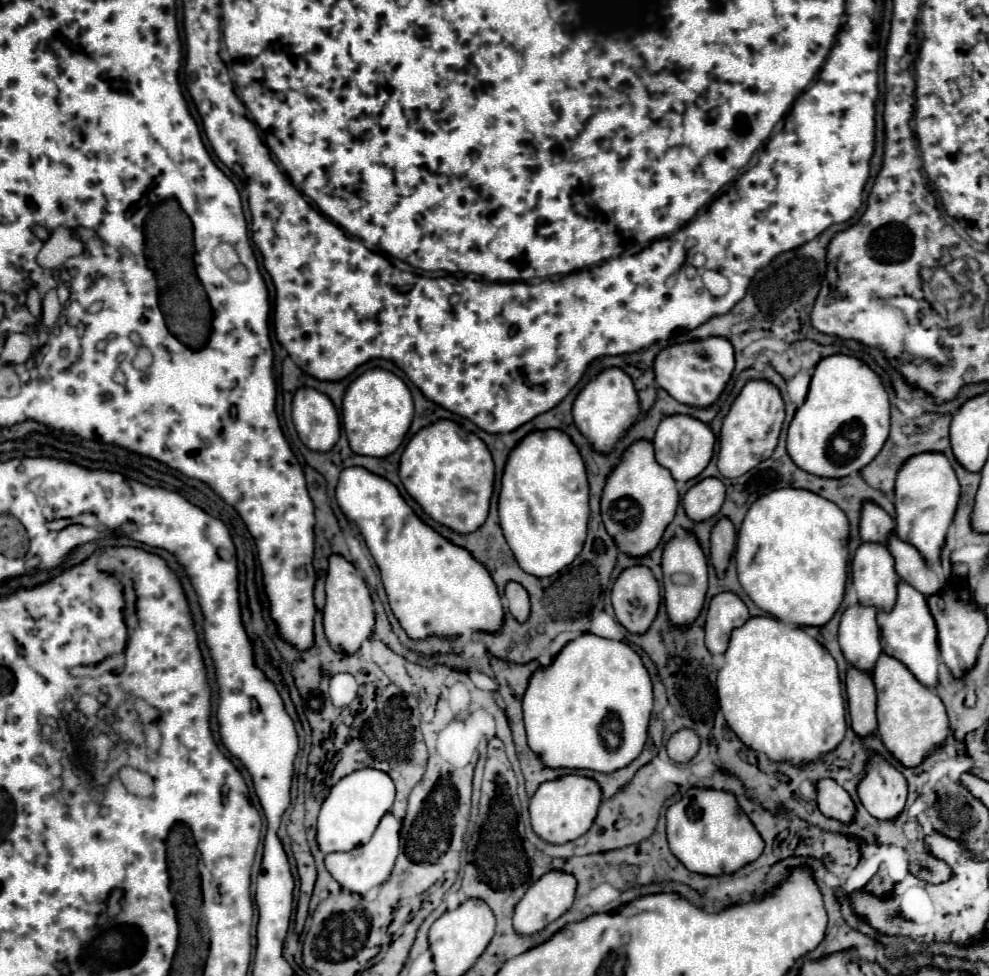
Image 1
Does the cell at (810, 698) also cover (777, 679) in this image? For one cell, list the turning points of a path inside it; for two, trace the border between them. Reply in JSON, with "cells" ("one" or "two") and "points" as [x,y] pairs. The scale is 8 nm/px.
{"cells":"one","points":[[784,691]]}

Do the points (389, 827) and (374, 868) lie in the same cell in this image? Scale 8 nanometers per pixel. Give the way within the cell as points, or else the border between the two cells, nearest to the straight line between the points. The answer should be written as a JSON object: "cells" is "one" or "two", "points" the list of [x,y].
{"cells":"one","points":[[380,848]]}

